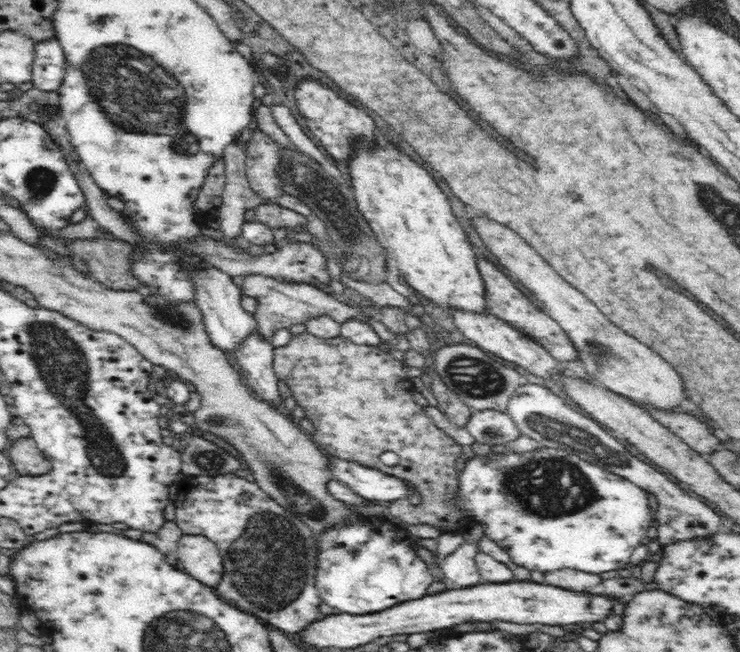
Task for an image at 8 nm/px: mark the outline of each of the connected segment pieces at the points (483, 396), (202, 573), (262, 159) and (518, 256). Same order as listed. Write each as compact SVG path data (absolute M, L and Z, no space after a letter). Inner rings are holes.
M452 344L444 346L434 356L434 370L442 378L442 382L468 404L470 410L502 410L508 412L508 400L514 396L514 390L520 388L520 374L502 366L498 358L484 352L482 348L474 348L474 344Z
M184 536L176 542L178 560L182 562L184 572L198 578L208 586L216 586L222 580L222 558L216 542L206 536Z
M258 130L248 140L246 156L248 156L246 176L248 176L250 188L258 192L262 198L282 196L284 192L280 188L280 178L276 176L276 166L280 160L280 146Z
M470 218L476 234L484 242L484 246L492 252L492 256L528 290L534 298L548 300L548 316L554 318L560 328L568 334L572 344L576 346L580 360L586 364L588 374L604 388L610 388L614 394L622 394L630 400L652 404L656 408L678 408L684 398L680 388L680 378L674 370L650 348L640 344L636 338L624 334L618 326L608 322L598 308L582 296L576 288L566 284L516 232L510 228L492 222L488 218Z

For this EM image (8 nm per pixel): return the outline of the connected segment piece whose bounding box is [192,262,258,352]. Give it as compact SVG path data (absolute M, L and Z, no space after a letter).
M198 262L192 264L192 284L196 288L196 306L202 310L204 316L204 324L206 324L206 332L212 340L214 346L218 346L220 350L230 350L234 352L256 328L258 322L252 314L244 312L240 306L240 298L242 298L242 290L232 282L232 276L228 276L226 272L222 272L216 266L202 266Z

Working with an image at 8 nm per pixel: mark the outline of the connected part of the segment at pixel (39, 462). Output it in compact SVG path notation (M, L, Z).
M32 438L14 440L6 454L12 462L12 476L44 476L52 470L52 462L38 450L38 444Z

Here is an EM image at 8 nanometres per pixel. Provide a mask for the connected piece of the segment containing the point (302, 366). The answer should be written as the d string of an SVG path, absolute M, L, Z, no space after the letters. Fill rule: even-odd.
M308 332L292 334L290 342L286 346L278 346L274 350L274 362L272 368L276 372L278 382L286 382L290 396L294 398L296 406L300 406L310 422L316 426L314 438L316 446L326 448L328 454L340 458L340 460L356 460L358 464L366 468L382 470L384 474L392 474L394 478L410 484L410 488L418 488L418 494L422 496L422 504L414 506L406 498L390 502L388 510L390 516L398 518L406 524L432 524L440 528L442 532L464 532L466 526L472 524L472 520L466 518L466 514L460 514L454 508L454 500L460 482L460 474L456 474L456 458L462 456L462 446L456 444L452 438L448 438L442 430L434 426L434 422L426 416L426 406L420 402L420 398L414 392L412 378L406 376L406 366L392 358L384 348L380 346L360 346L352 342L350 338L336 336L336 338L318 338ZM394 452L400 460L396 466L386 466L380 460L380 454Z

